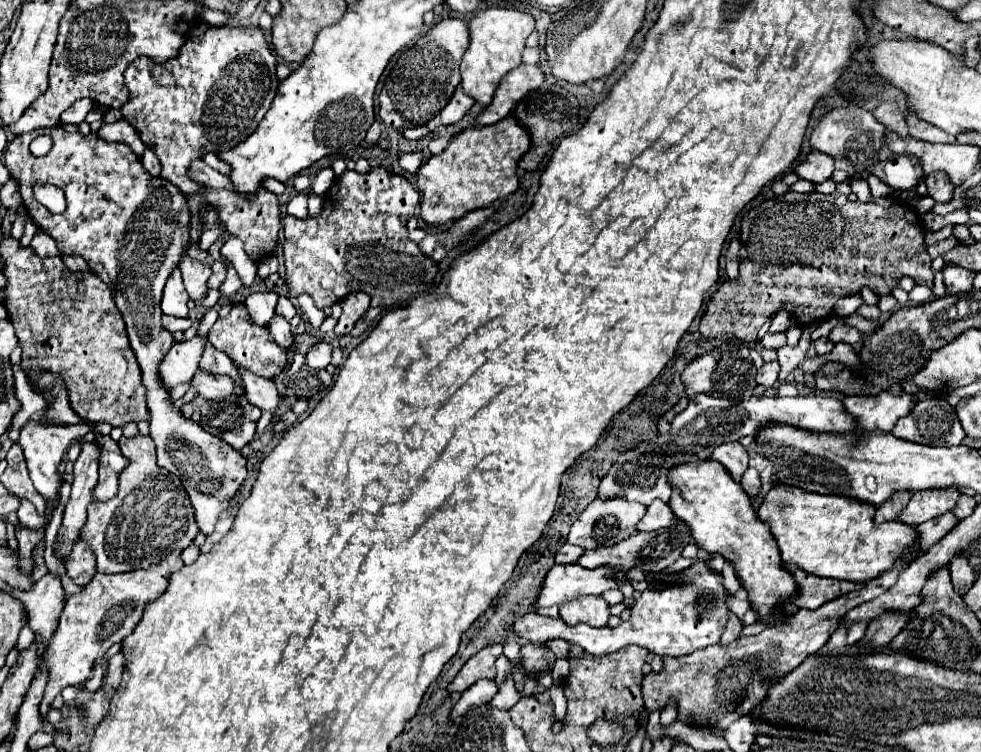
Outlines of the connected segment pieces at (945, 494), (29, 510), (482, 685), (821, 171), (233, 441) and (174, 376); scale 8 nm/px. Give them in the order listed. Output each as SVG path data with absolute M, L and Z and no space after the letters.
M926 489L924 493L912 493L910 503L904 507L900 521L906 525L920 525L940 513L952 511L958 501L958 489Z
M22 499L22 505L20 505L20 509L18 509L18 521L20 521L22 527L34 529L34 531L46 527L44 515L40 515L40 513L36 511L36 507L34 507L28 499Z
M482 679L482 681L476 681L470 689L466 689L460 697L460 701L456 703L456 707L452 709L452 719L458 719L462 717L470 705L478 707L478 705L486 705L490 703L490 699L498 693L498 683L496 681L490 681L490 679Z
M810 151L808 157L794 167L794 173L800 177L800 179L806 179L806 181L812 181L812 183L820 183L824 179L828 179L834 171L834 161L832 157L820 153L820 151Z
M244 423L238 431L224 433L224 441L240 451L244 445L248 445L254 439L254 431L256 431L256 423Z
M196 335L188 341L176 343L160 363L160 377L164 379L164 385L176 387L180 383L186 383L194 377L200 357L204 353L204 337Z

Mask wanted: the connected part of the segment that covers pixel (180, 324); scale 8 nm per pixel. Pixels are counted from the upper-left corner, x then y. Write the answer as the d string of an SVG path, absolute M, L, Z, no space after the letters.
M162 317L162 325L170 331L170 333L176 333L176 331L186 331L190 325L192 325L192 321L186 317L186 319L180 319L180 317Z

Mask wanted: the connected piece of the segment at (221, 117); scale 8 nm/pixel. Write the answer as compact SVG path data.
M228 25L206 29L202 39L190 37L182 45L180 55L172 61L166 61L164 65L156 65L148 57L138 57L126 69L124 79L128 91L132 91L132 99L122 107L124 119L136 129L144 145L156 153L162 165L160 177L176 185L184 195L204 189L202 185L188 181L190 161L202 159L204 153L220 153L242 143L264 119L278 87L276 57L270 51L262 31L258 27L244 31Z

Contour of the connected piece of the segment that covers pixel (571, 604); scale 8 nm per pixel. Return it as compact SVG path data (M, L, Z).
M576 597L560 605L560 617L568 625L588 623L594 627L606 625L610 617L610 605L602 597Z

